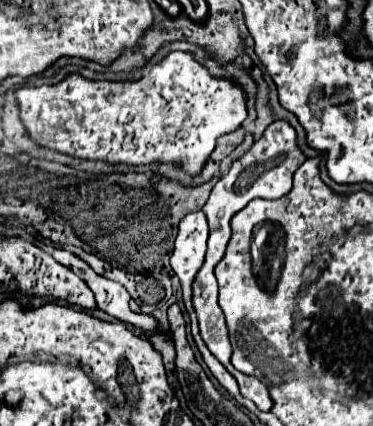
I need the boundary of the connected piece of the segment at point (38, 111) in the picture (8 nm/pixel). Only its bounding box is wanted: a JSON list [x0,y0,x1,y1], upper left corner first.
[17,51,247,175]

